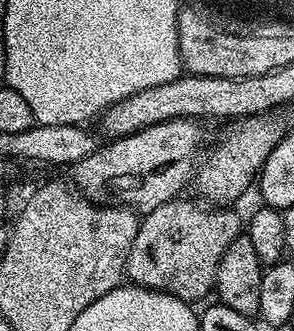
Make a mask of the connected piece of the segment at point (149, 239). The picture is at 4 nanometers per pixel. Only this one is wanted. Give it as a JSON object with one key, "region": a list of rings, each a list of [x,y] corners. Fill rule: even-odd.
{"region":[[[177,198],[158,206],[140,220],[126,269],[127,279],[135,287],[169,292],[189,302],[197,302],[215,289],[218,262],[226,246],[241,235],[242,220],[228,212],[232,210],[227,207],[200,204]]]}

